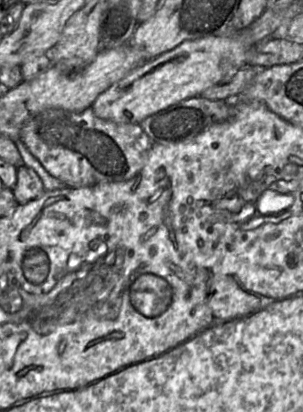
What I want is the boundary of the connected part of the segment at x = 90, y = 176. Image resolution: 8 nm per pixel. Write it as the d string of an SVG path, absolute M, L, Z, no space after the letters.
M91 107L81 112L47 109L24 125L20 140L50 175L72 188L132 179L143 168L153 145L138 123L99 118Z

